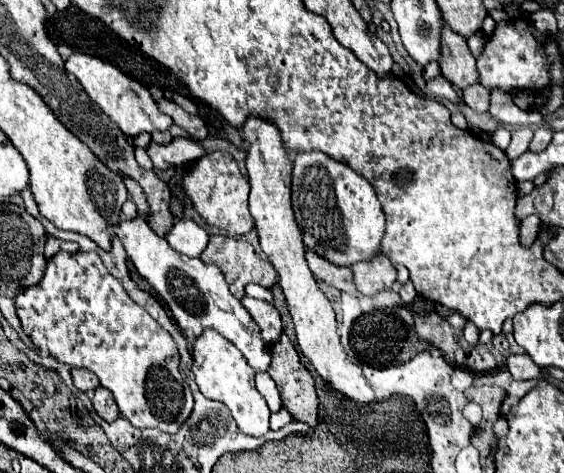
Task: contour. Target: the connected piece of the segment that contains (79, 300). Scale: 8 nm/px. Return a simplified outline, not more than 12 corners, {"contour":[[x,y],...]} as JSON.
{"contour":[[62,253],[16,311],[96,373],[120,415],[174,435],[178,347],[98,253]]}

